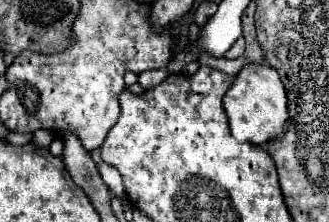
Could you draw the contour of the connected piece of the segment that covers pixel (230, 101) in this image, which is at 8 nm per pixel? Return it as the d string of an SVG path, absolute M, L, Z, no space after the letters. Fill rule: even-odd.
M248 65L242 69L228 93L224 95L224 111L230 121L230 131L240 143L262 145L272 141L274 137L282 137L286 131L288 121L288 105L286 105L286 91L282 89L282 81L270 65Z

